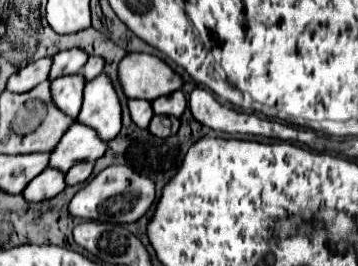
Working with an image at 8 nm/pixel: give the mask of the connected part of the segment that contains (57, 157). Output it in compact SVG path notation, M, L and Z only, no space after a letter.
M79 122L71 124L71 128L63 134L59 144L51 150L49 168L59 168L59 172L67 172L77 162L95 162L105 154L105 142L101 142L93 128L87 128Z

